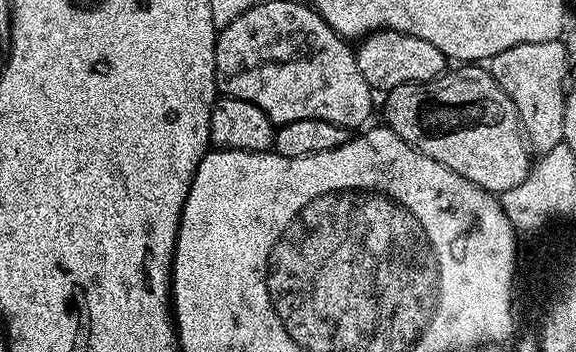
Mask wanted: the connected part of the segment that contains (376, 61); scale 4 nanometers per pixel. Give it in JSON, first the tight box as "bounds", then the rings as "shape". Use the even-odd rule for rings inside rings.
{"bounds":[355,30,447,92],"shape":[[[376,30],[374,34],[365,35],[356,43],[355,53],[363,80],[367,80],[375,92],[388,92],[412,82],[433,82],[447,70],[445,54],[435,48],[435,44],[427,44],[427,40],[419,40],[419,36],[398,30]]]}

